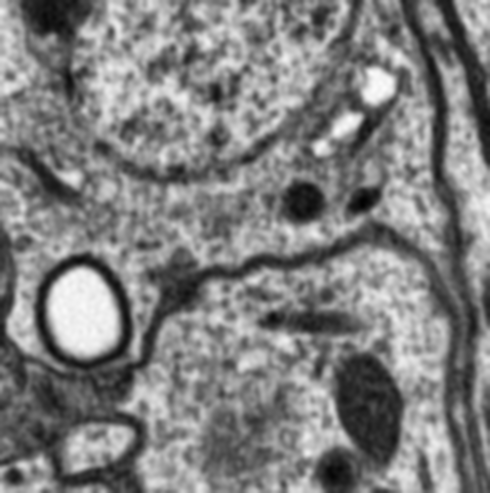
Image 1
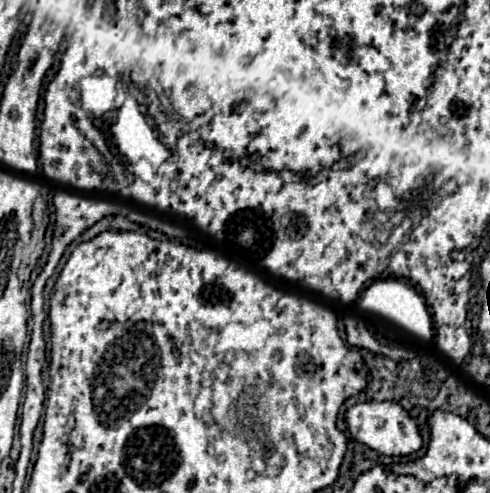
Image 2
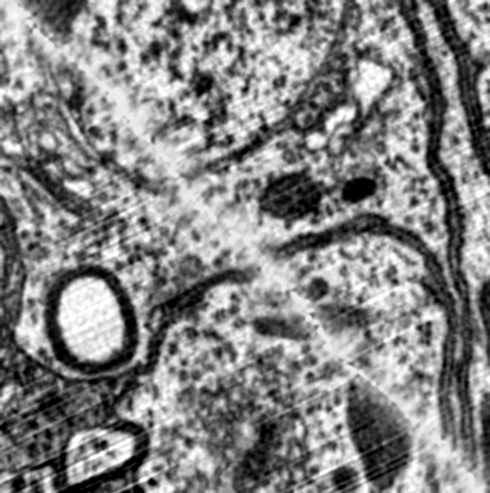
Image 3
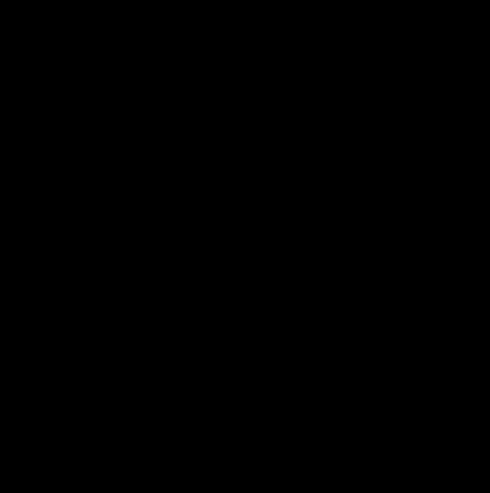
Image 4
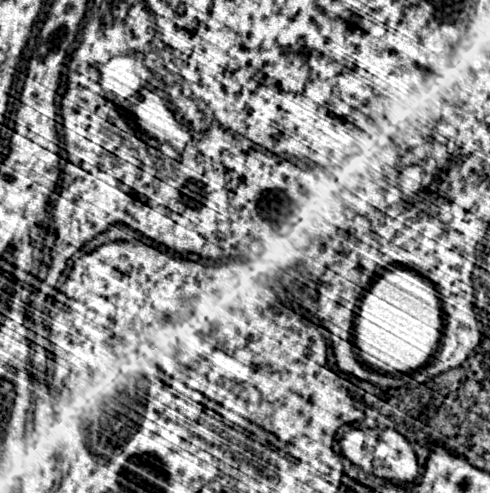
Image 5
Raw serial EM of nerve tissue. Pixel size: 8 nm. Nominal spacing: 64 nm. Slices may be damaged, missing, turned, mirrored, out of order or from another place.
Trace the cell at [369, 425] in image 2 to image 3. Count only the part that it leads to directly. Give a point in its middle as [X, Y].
[94, 453]

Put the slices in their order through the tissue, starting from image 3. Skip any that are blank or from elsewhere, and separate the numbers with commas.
3, 1, 5, 2

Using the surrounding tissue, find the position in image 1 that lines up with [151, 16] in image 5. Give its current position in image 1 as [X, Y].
[346, 23]

